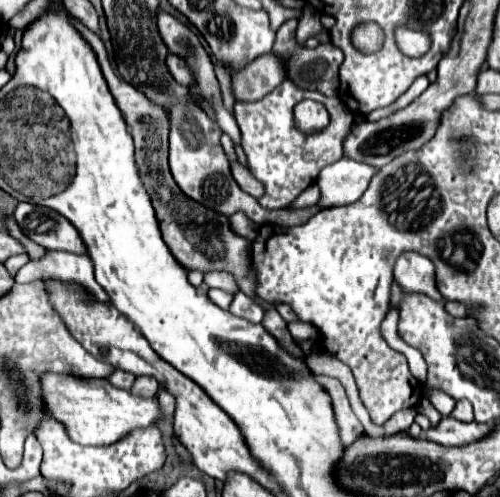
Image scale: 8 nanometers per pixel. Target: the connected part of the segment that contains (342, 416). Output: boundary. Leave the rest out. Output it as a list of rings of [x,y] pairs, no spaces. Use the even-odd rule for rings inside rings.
[[[313,374],[313,378],[331,396],[331,404],[333,404],[333,412],[335,412],[335,422],[337,422],[337,428],[339,428],[339,438],[347,446],[349,442],[353,442],[353,438],[359,438],[363,434],[363,426],[361,426],[361,422],[357,420],[357,416],[351,410],[351,404],[347,400],[345,388],[341,386],[339,380],[335,380],[331,376],[315,376]]]

